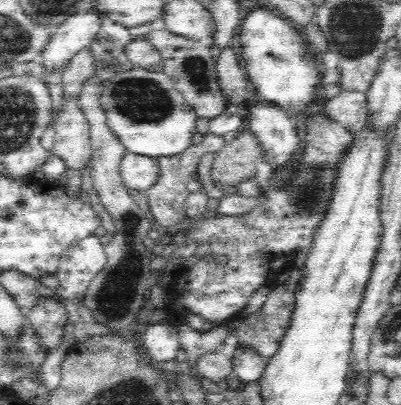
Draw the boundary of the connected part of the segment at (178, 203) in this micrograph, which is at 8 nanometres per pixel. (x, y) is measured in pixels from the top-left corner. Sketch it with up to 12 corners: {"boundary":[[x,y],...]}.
{"boundary":[[207,133],[178,155],[158,157],[158,177],[146,190],[150,219],[182,219],[187,183],[200,157],[223,137]]}

